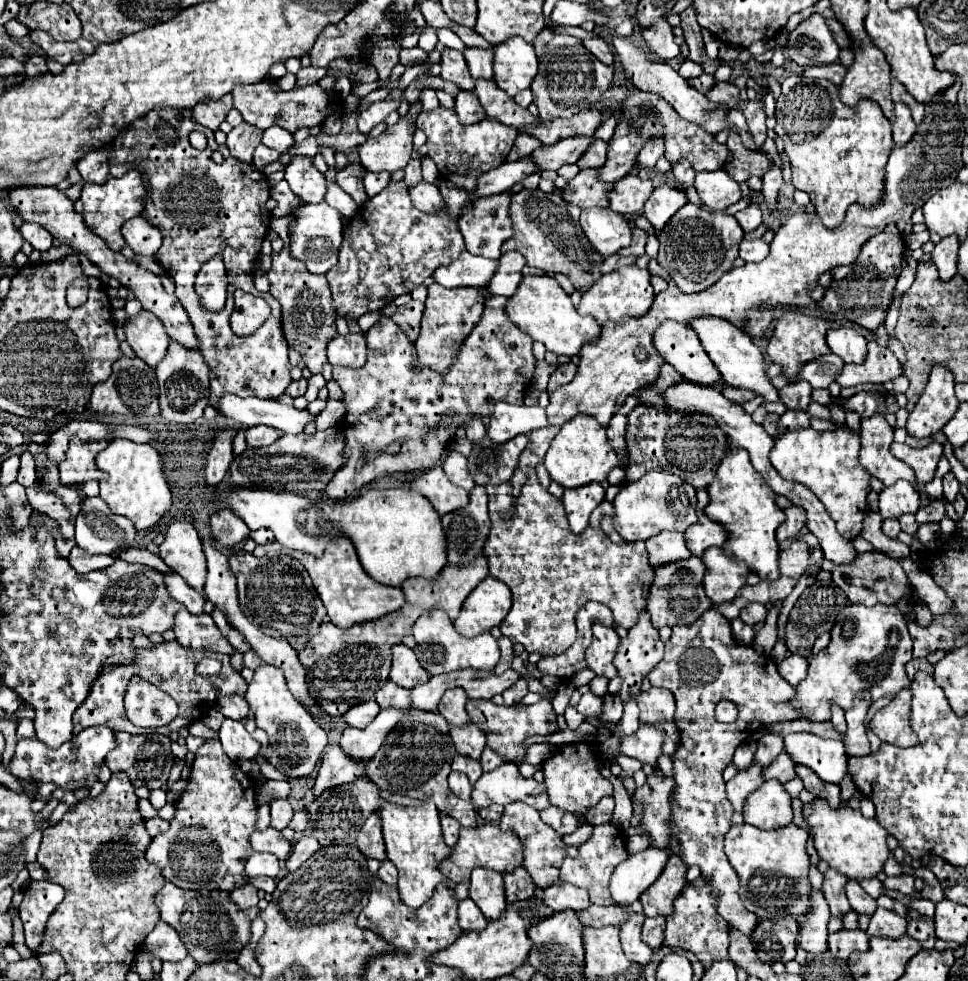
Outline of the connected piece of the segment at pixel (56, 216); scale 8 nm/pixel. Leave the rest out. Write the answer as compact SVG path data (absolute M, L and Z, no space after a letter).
M19 185L19 187L13 187L9 191L9 199L11 199L11 205L13 209L27 221L27 223L39 223L43 225L55 239L59 239L61 245L69 245L73 247L75 251L83 253L91 263L95 263L103 273L119 279L125 287L133 289L135 297L141 301L143 309L151 311L155 317L159 317L167 329L167 335L177 341L179 345L183 345L185 349L191 349L191 351L199 351L199 339L193 331L193 325L183 309L183 305L177 301L175 295L169 295L161 281L159 281L159 275L153 275L145 269L141 269L133 259L125 259L121 253L115 253L111 251L105 241L97 235L91 233L89 227L85 227L85 221L81 219L81 213L75 211L73 207L73 201L63 193L59 191L57 187L39 187L39 185Z

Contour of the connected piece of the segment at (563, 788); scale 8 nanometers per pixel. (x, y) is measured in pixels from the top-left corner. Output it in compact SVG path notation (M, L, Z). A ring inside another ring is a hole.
M569 743L563 745L543 761L543 773L545 773L545 787L551 799L551 805L581 815L585 809L597 805L603 797L613 795L613 783L605 779L599 771L597 755L589 747L589 743Z

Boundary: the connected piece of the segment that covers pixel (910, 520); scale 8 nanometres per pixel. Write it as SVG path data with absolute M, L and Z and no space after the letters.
M903 513L901 517L899 517L899 523L901 523L901 529L905 531L905 533L909 533L909 535L915 535L917 533L917 521L915 521L915 515L913 513Z

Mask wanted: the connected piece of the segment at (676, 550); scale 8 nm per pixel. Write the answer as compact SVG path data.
M661 531L659 535L647 541L647 551L649 551L649 563L653 567L691 557L689 549L685 547L683 531Z

